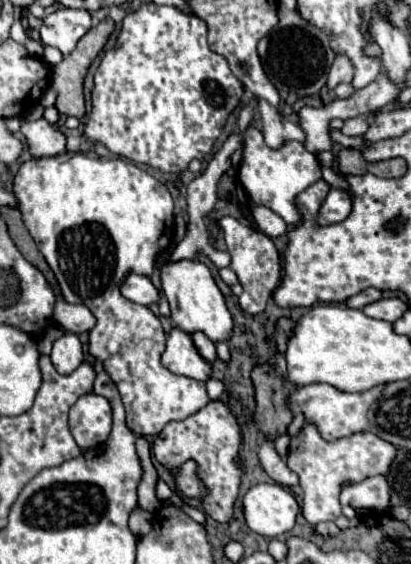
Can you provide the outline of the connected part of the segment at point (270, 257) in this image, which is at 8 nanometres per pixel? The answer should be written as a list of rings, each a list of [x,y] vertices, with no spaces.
[[[220,217],[218,225],[220,225],[222,233],[224,233],[226,247],[228,247],[228,253],[232,257],[230,267],[236,271],[238,281],[244,287],[244,293],[240,295],[240,307],[244,309],[244,313],[250,313],[250,315],[262,313],[268,299],[272,297],[274,289],[278,287],[280,277],[282,277],[280,251],[278,251],[278,247],[274,245],[274,241],[268,235],[264,235],[260,231],[254,231],[248,225],[242,225],[234,217]]]

